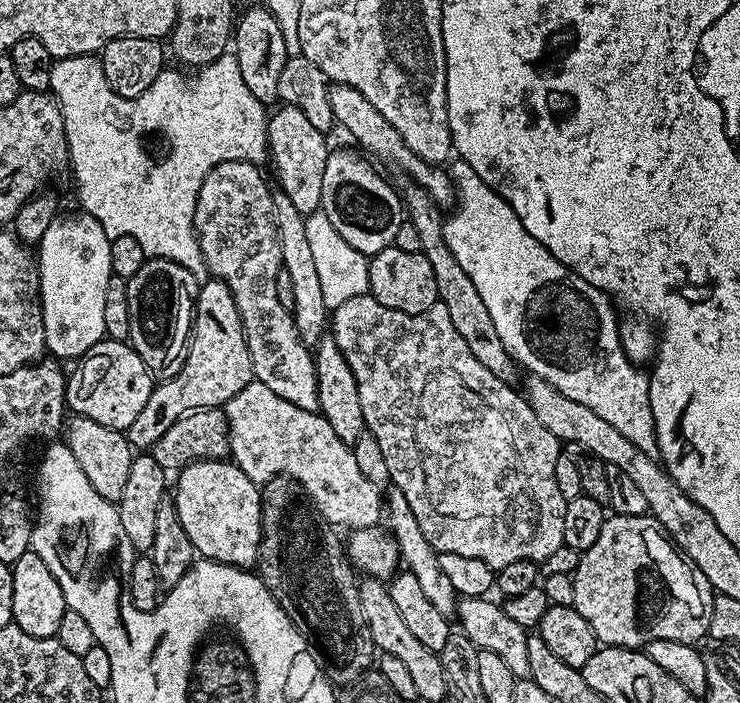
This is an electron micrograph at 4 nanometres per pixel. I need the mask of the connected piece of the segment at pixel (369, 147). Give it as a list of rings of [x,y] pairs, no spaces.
[[[329,83],[328,93],[336,124],[344,127],[352,135],[353,142],[357,144],[353,145],[357,149],[363,150],[369,157],[377,156],[378,159],[401,168],[408,175],[407,179],[425,188],[437,204],[448,206],[453,203],[454,181],[451,175],[443,167],[427,164],[425,160],[418,158],[418,154],[414,154],[414,150],[410,150],[410,146],[402,142],[402,134],[398,134],[398,130],[394,130],[394,126],[390,126],[390,122],[386,122],[386,118],[382,118],[382,114],[378,114],[378,110],[374,110],[374,106],[370,106],[370,102],[366,102],[366,98],[362,98],[362,94],[354,90],[354,86]]]

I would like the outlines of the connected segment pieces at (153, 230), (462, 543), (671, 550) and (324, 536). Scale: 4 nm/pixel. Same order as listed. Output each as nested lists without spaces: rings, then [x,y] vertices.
[[[231,51],[222,53],[217,60],[204,65],[193,76],[196,77],[192,81],[188,81],[182,73],[175,72],[172,66],[166,66],[160,71],[158,78],[154,78],[154,82],[150,82],[150,87],[144,93],[138,94],[138,98],[122,98],[112,89],[110,82],[106,82],[106,74],[102,70],[99,55],[89,54],[87,56],[71,56],[61,60],[53,59],[50,70],[50,89],[54,93],[54,99],[59,104],[60,113],[64,119],[70,173],[72,172],[73,178],[76,179],[76,196],[80,199],[79,207],[83,211],[89,212],[94,218],[98,218],[102,230],[106,230],[109,238],[114,236],[138,238],[138,242],[142,242],[145,257],[157,256],[158,258],[166,258],[170,262],[178,262],[178,266],[186,266],[186,270],[190,270],[190,274],[200,278],[205,275],[206,269],[200,249],[200,237],[197,236],[194,226],[194,210],[198,202],[198,194],[202,190],[202,182],[206,182],[206,174],[210,174],[210,170],[214,170],[214,166],[218,166],[222,162],[245,160],[257,166],[263,165],[263,160],[265,163],[269,157],[269,113],[266,111],[266,105],[258,102],[258,98],[254,98],[254,94],[250,94],[250,89],[246,87],[246,81],[242,78],[238,58]]]
[[[371,294],[358,298],[350,298],[350,302],[342,302],[342,306],[331,309],[330,335],[338,342],[338,350],[350,362],[350,370],[354,370],[354,382],[358,386],[358,399],[362,402],[362,418],[366,431],[378,438],[378,447],[386,457],[386,466],[390,470],[390,481],[402,494],[406,494],[406,502],[410,502],[410,510],[414,510],[414,518],[418,518],[418,526],[422,526],[422,534],[430,542],[437,553],[449,552],[463,557],[478,558],[486,562],[493,570],[502,566],[510,566],[510,562],[519,560],[535,560],[541,562],[550,558],[554,550],[564,547],[564,519],[568,501],[558,491],[558,482],[554,482],[554,462],[562,454],[561,441],[557,440],[538,418],[534,418],[534,410],[530,410],[528,401],[519,391],[515,392],[512,384],[502,382],[470,354],[470,346],[462,339],[462,334],[454,330],[454,322],[450,322],[450,314],[446,306],[439,300],[430,310],[422,314],[406,314],[402,310],[390,310],[390,306],[382,306]]]
[[[650,514],[643,516],[609,515],[598,539],[590,550],[580,553],[580,561],[571,575],[574,586],[572,607],[590,622],[597,641],[610,648],[647,649],[650,642],[682,642],[696,644],[708,636],[714,593],[694,571],[691,563],[666,535],[664,528]]]
[[[272,476],[260,488],[260,558],[258,575],[272,597],[286,610],[290,622],[306,638],[324,677],[333,686],[352,684],[373,667],[378,649],[370,638],[370,626],[362,614],[357,573],[348,558],[341,533],[312,504],[303,486],[289,476]]]

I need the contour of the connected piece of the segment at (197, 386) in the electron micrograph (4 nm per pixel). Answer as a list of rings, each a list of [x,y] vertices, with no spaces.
[[[208,278],[199,285],[196,294],[196,313],[192,316],[192,334],[188,342],[188,353],[184,355],[182,370],[174,378],[161,380],[153,387],[150,398],[138,418],[126,429],[128,441],[133,449],[148,450],[178,422],[187,412],[200,408],[223,408],[246,385],[253,383],[250,350],[242,330],[242,318],[234,294],[221,280]]]

